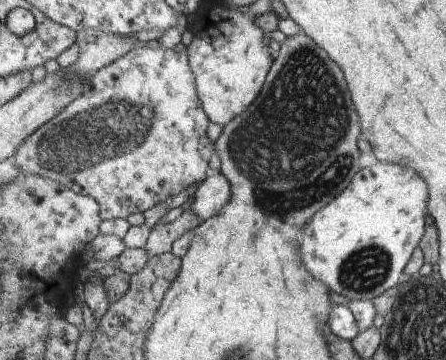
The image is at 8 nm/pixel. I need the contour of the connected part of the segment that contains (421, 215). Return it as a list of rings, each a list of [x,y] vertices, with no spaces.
[[[379,162],[361,169],[352,184],[334,198],[325,210],[320,210],[321,214],[317,214],[313,222],[309,222],[301,243],[303,262],[307,270],[324,282],[331,291],[346,296],[351,301],[373,301],[389,289],[399,288],[399,280],[425,236],[429,215],[427,204],[427,182],[413,167],[401,163]]]

